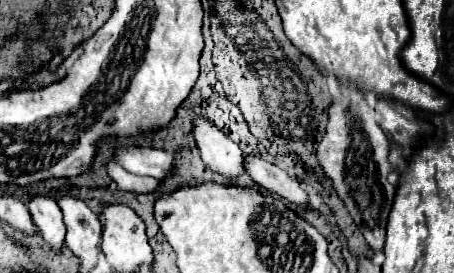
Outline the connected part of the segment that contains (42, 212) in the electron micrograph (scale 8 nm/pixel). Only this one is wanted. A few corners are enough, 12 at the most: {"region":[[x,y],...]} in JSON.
{"region":[[35,197],[31,217],[51,249],[61,255],[67,227],[57,201]]}

